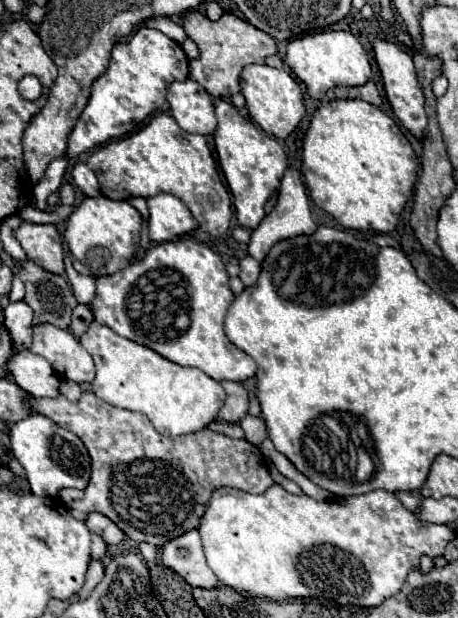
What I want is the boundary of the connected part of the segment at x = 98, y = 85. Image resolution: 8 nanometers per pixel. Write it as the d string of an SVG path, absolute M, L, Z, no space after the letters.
M140 27L130 41L116 43L112 49L112 59L108 69L92 83L90 97L80 113L70 139L68 139L68 151L66 157L56 159L48 165L44 177L34 187L34 207L40 211L46 211L46 199L48 195L56 193L62 185L62 177L68 165L70 157L76 157L78 153L84 153L92 147L98 147L110 139L122 137L122 127L138 125L146 121L154 113L168 113L170 105L166 101L168 85L174 81L184 81L188 77L188 57L182 51L182 47L166 37L164 33L156 29Z

